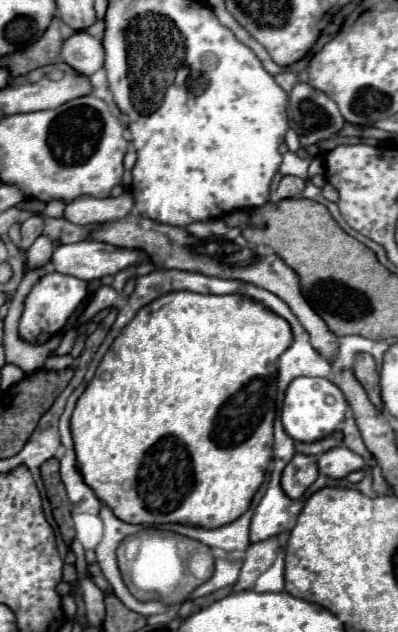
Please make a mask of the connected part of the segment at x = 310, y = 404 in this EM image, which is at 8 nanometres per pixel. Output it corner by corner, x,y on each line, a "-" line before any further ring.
300,376
292,380
286,388
284,404
282,404
282,426
298,442
316,442
328,434
332,434
338,422
344,420
346,398
336,384
326,378
308,378

